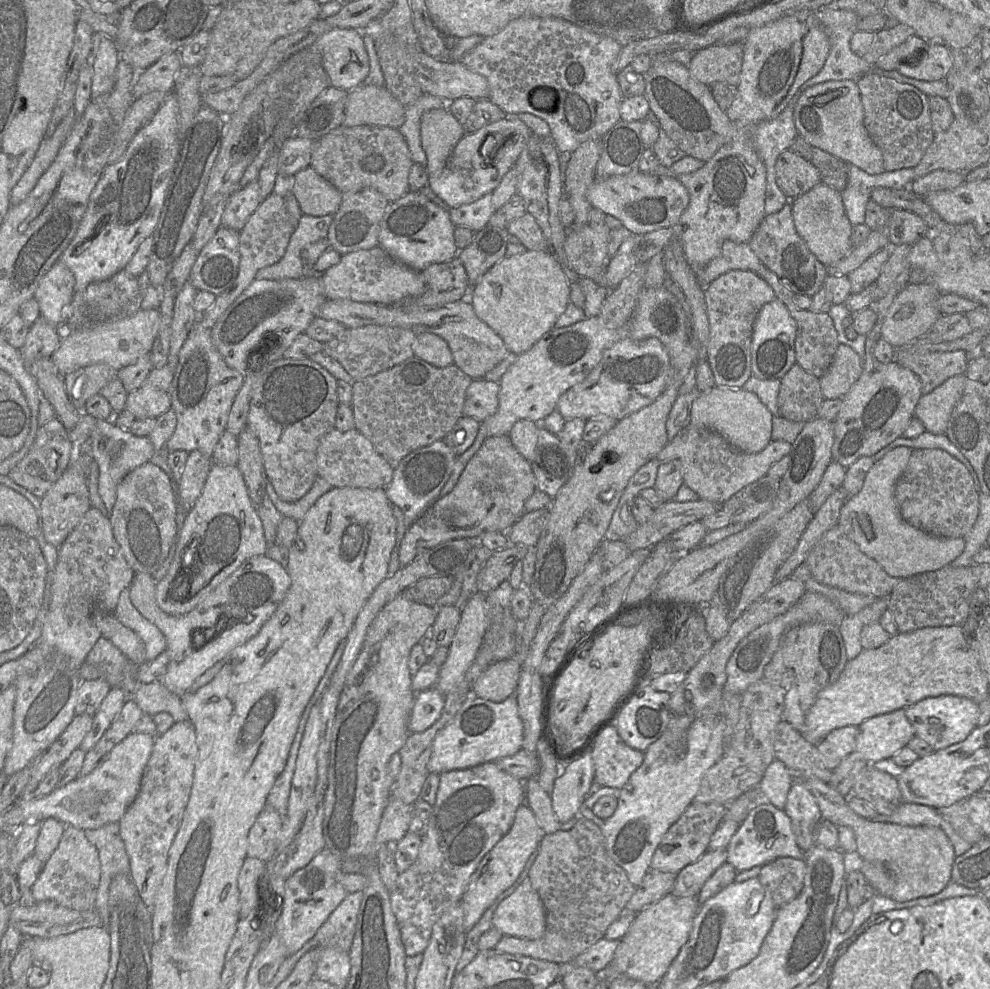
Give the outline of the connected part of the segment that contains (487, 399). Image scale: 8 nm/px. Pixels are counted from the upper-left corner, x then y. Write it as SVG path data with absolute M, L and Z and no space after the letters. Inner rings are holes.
M472 379L466 390L463 416L471 417L481 424L494 415L499 406L499 390L497 382Z

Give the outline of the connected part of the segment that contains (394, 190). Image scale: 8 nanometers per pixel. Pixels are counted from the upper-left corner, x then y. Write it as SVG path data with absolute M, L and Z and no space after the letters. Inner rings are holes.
M341 125L317 141L310 166L341 193L373 188L393 203L411 191L408 176L413 163L407 143L398 129Z

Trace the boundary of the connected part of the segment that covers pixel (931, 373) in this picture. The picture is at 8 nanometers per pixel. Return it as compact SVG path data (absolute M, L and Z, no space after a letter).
M917 349L896 350L894 361L914 372L926 395L947 379L966 372L966 352L920 352Z

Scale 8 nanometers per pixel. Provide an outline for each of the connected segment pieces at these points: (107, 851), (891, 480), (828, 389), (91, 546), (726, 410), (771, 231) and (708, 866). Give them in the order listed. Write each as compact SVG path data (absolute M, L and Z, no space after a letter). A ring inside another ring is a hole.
M119 822L84 831L99 853L101 873L94 909L107 927L110 918L109 886L115 875L130 874L129 856L120 836Z
M897 447L875 461L865 476L861 490L847 498L837 525L885 572L899 579L934 571L950 564L964 549L964 538L944 538L925 533L907 523L894 497L895 484L909 461L912 449Z
M839 344L827 371L819 378L824 399L842 398L859 379L863 358L851 347Z
M90 507L77 526L69 533L58 548L57 564L51 586L51 602L44 621L42 634L37 640L55 649L53 658L37 671L20 676L16 682L16 699L13 712L13 743L5 759L3 773L8 777L22 770L38 754L45 752L75 716L77 692L82 680L79 669L85 662L87 654L101 636L93 621L96 610L114 612L119 595L128 589L135 572L127 564L116 542L110 519L100 510Z
M714 386L707 392L699 393L693 401L689 425L708 428L725 438L736 449L756 453L771 441L772 417L755 393L743 388Z
M790 201L780 211L765 215L748 243L760 261L794 294L811 297L823 286L828 268L809 250L796 231Z
M726 849L707 850L697 861L679 871L670 892L677 897L696 897L706 880L725 862Z

